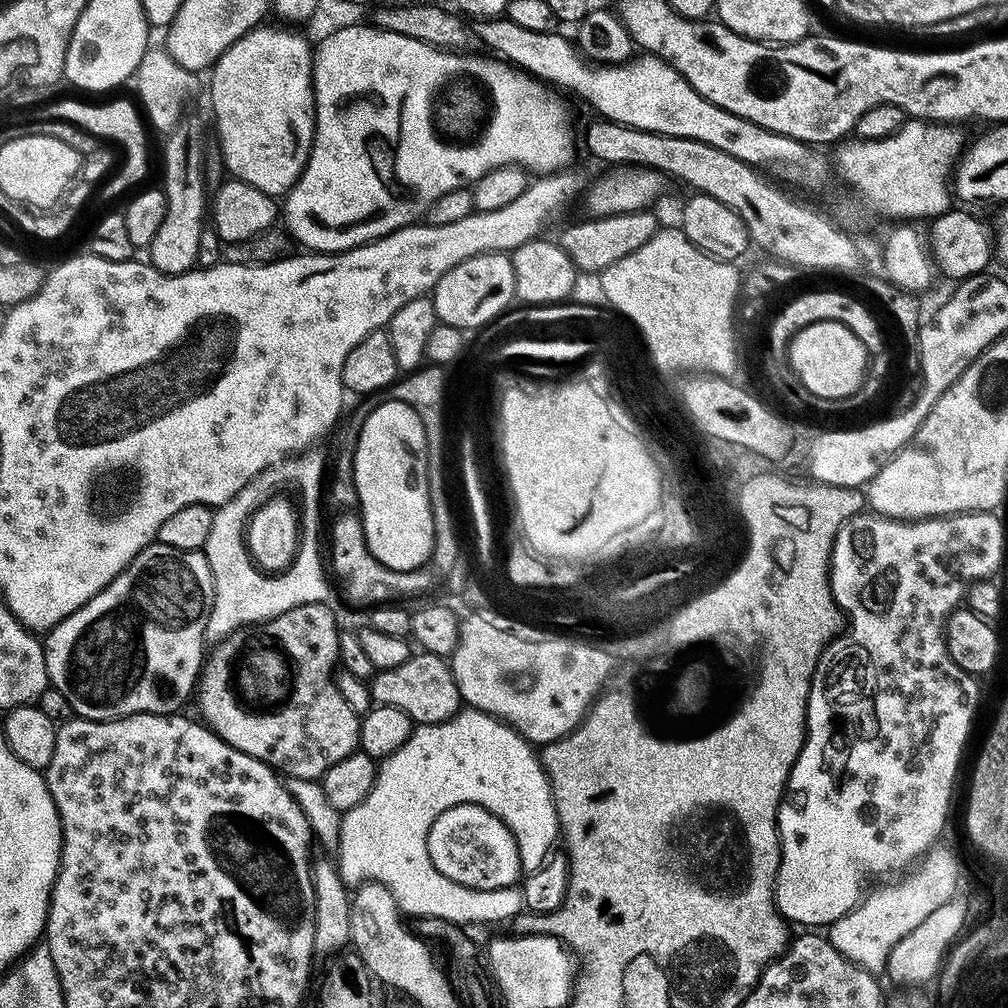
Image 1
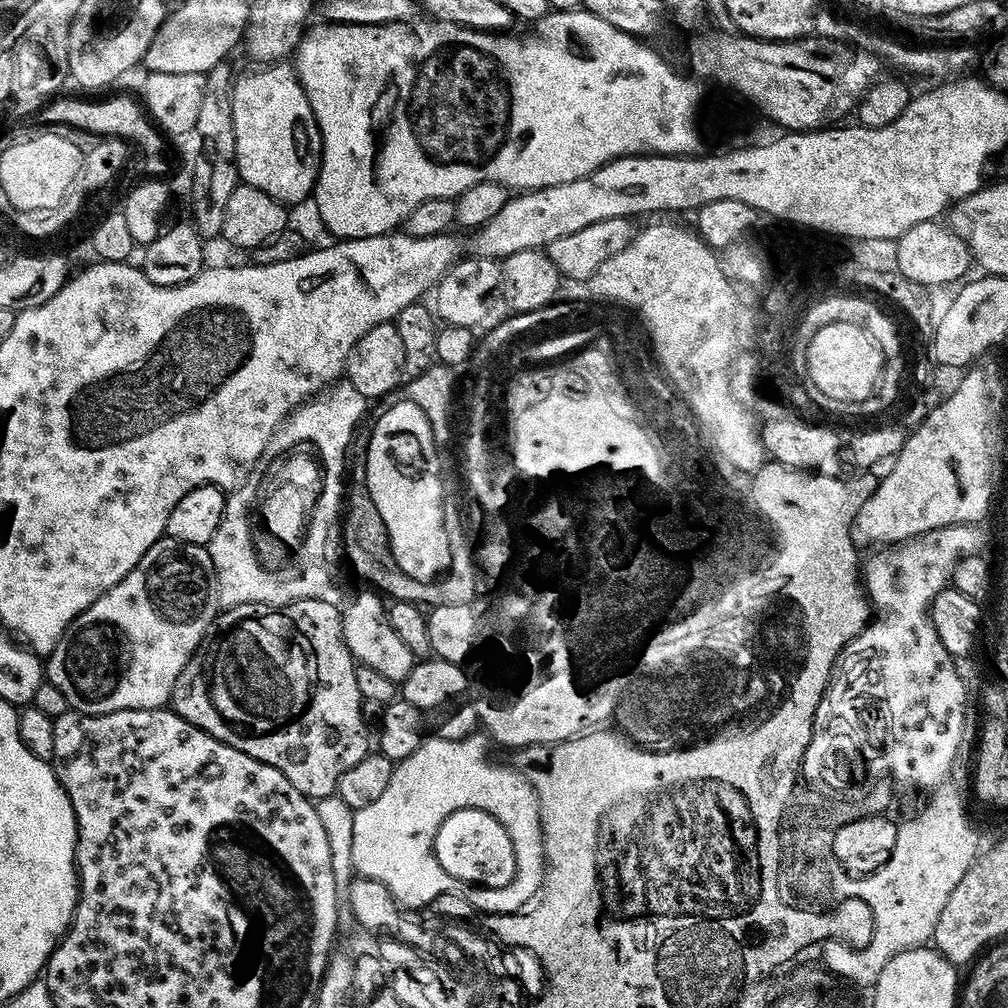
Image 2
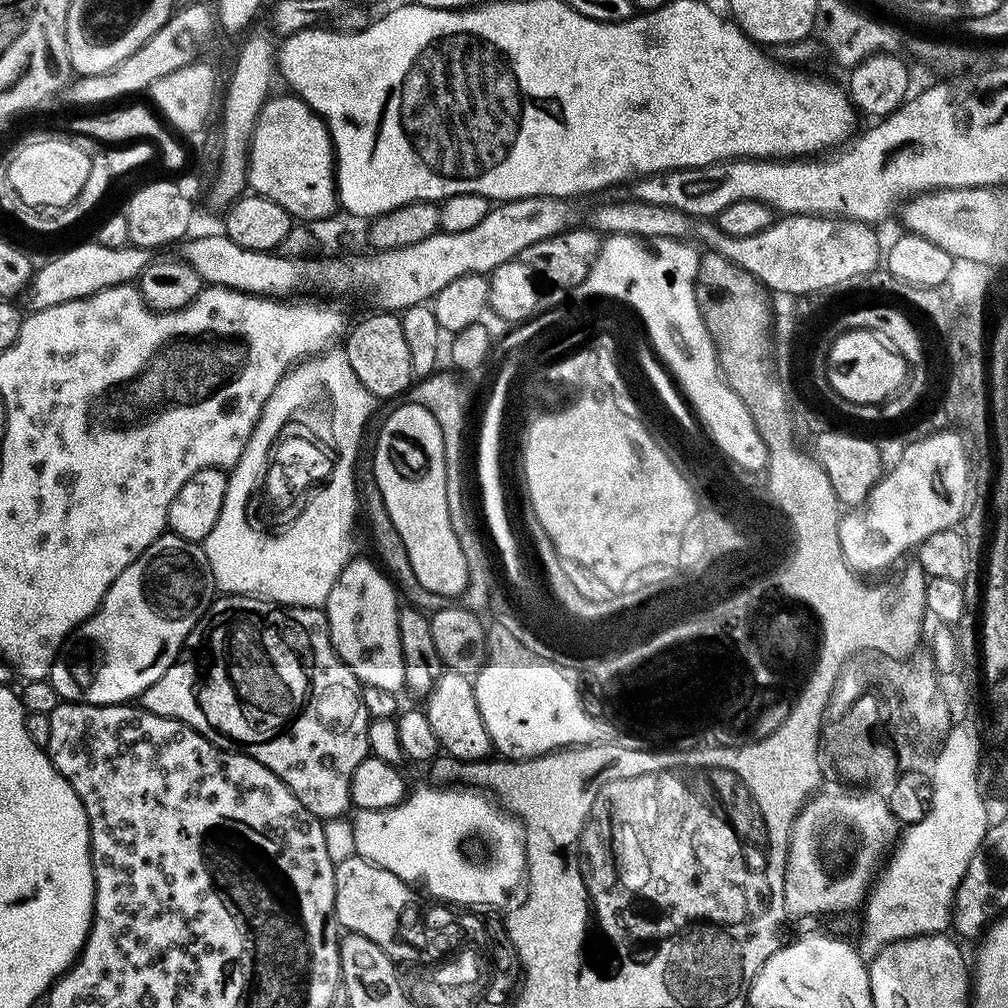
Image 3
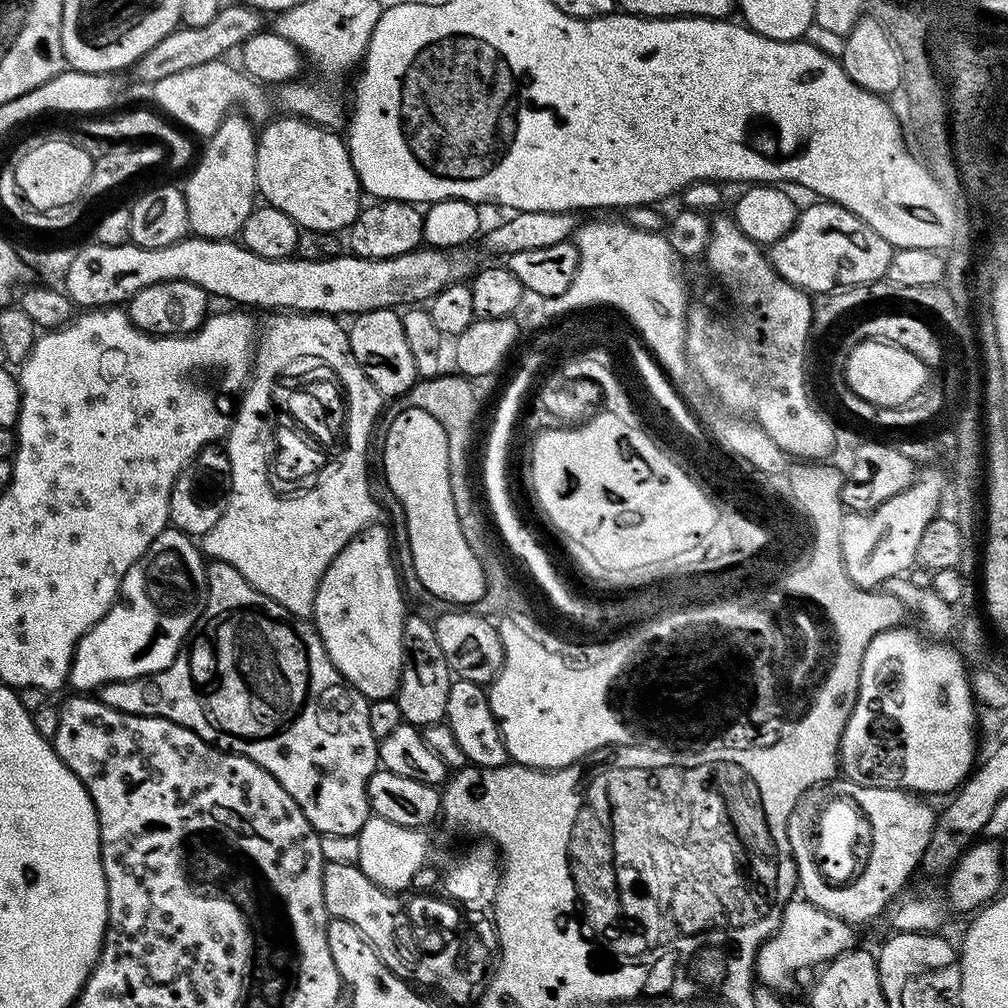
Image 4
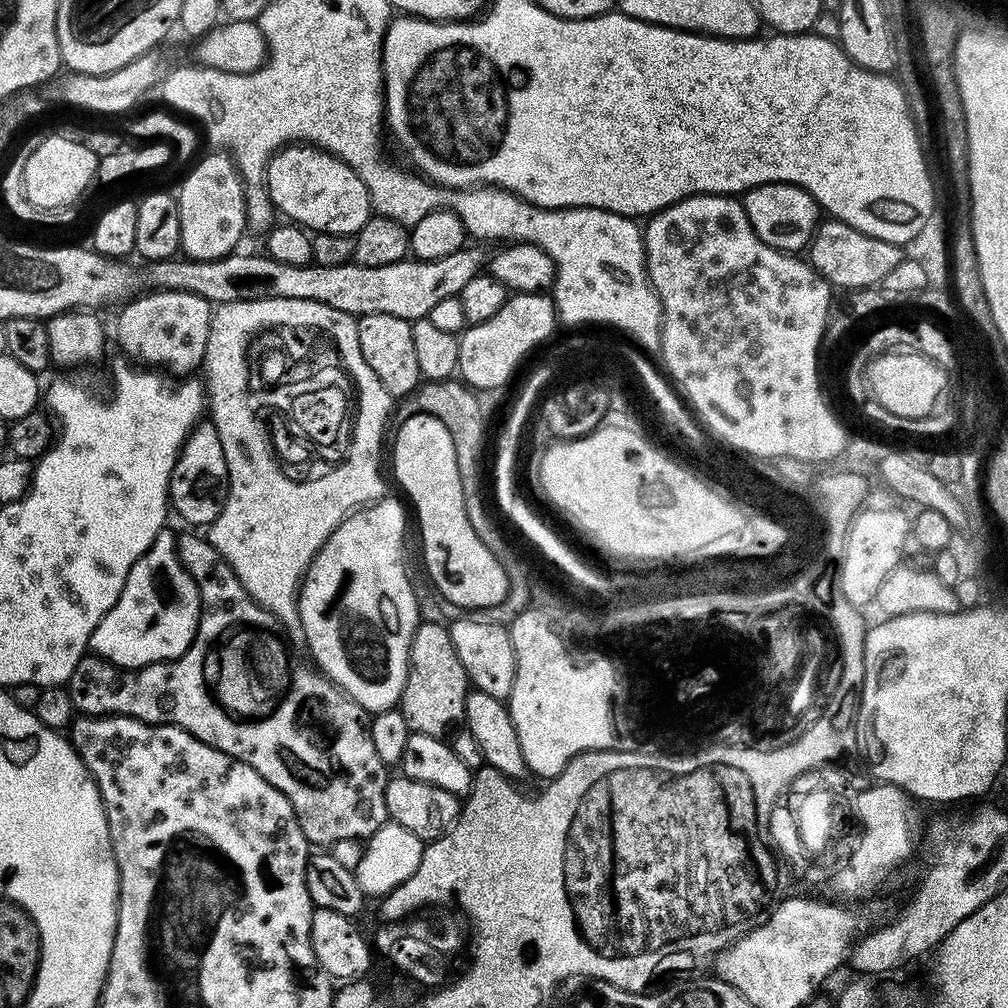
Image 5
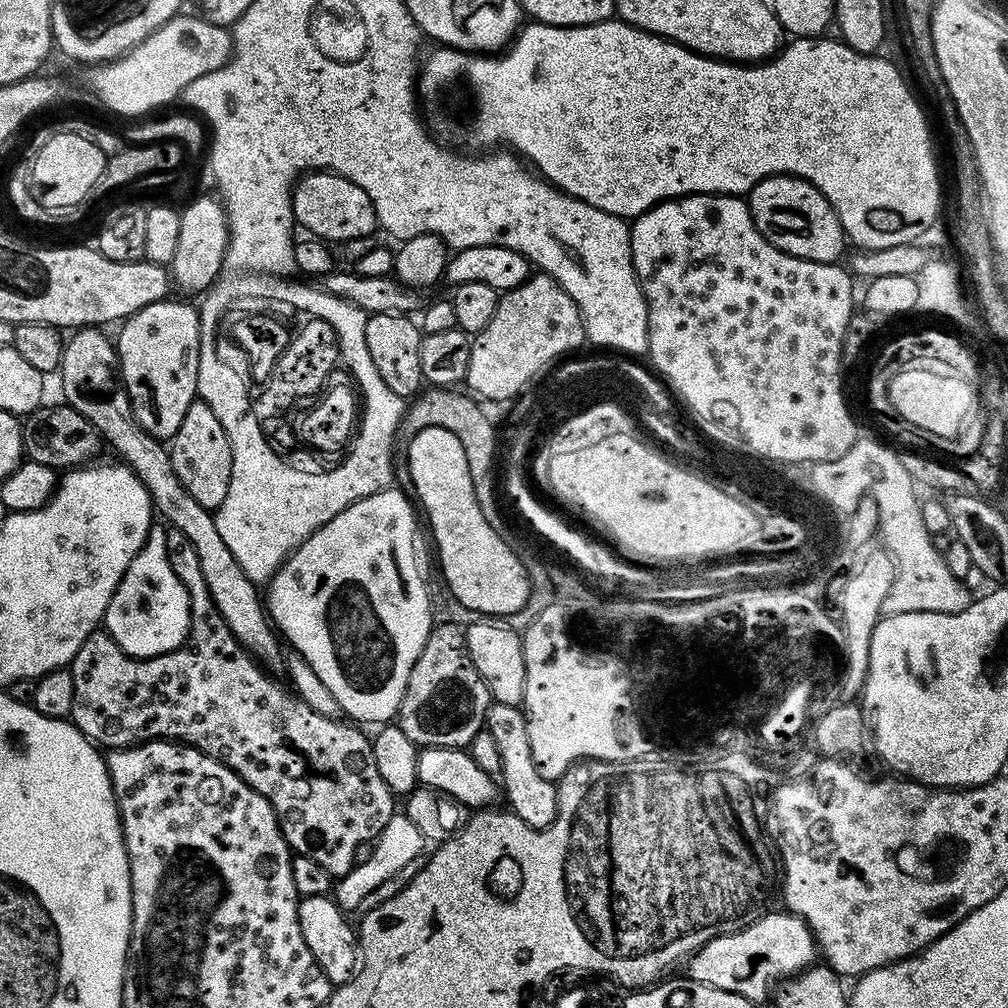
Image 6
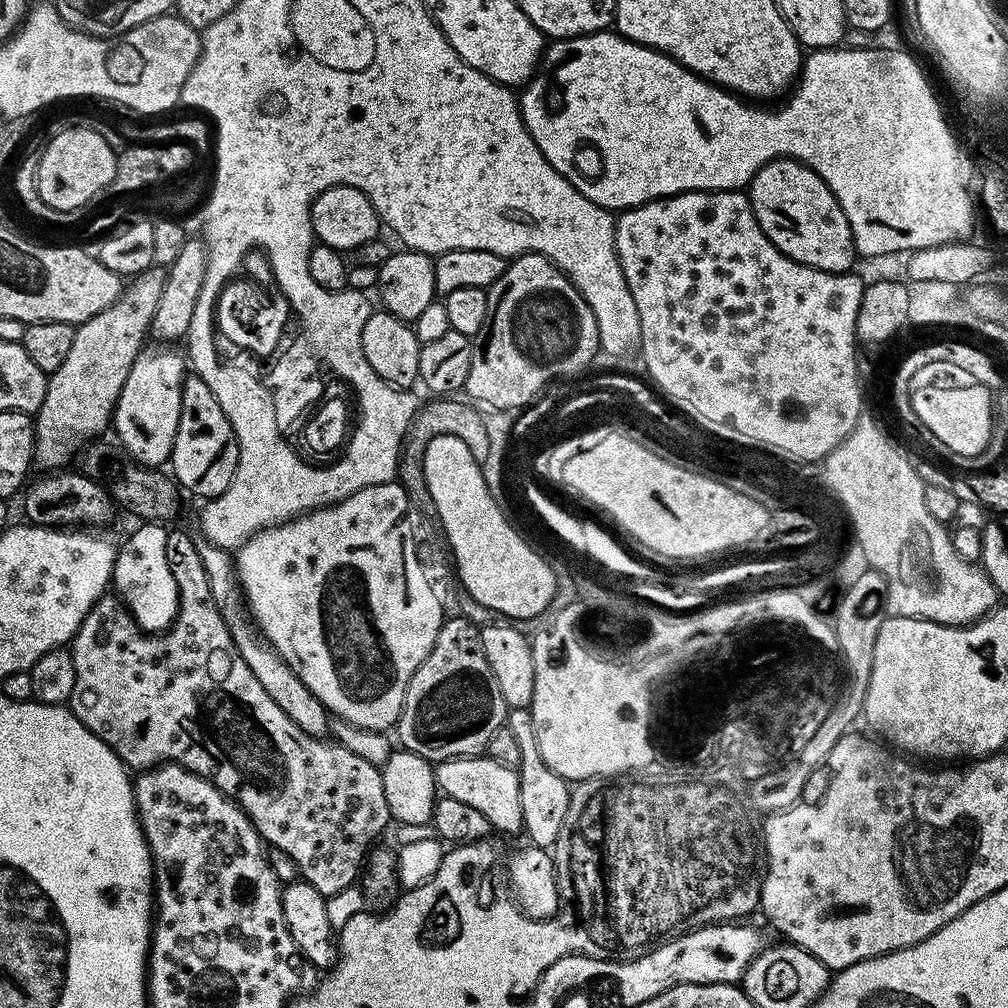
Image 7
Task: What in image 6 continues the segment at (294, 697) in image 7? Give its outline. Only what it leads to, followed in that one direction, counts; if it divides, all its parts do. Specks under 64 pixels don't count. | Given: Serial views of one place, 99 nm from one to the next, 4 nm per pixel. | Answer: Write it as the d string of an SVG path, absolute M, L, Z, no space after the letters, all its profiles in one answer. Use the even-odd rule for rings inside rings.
M93 326L73 331L67 337L58 369L60 384L64 387L63 399L69 408L78 410L78 414L82 414L95 426L96 431L106 441L107 447L109 444L120 455L117 457L142 481L159 519L161 516L162 519L169 520L175 531L190 538L190 546L194 546L194 551L198 553L202 578L206 578L206 586L210 590L214 606L245 652L261 665L269 669L279 669L282 664L282 640L270 623L261 593L260 596L256 593L259 592L257 585L253 584L252 579L238 566L238 560L234 558L234 554L230 554L230 546L222 542L215 515L202 507L186 490L186 486L182 486L172 465L171 451L161 441L146 434L142 426L138 426L132 413L128 391L124 388L116 369L118 357L115 343L111 339L107 340L100 332L103 331Z

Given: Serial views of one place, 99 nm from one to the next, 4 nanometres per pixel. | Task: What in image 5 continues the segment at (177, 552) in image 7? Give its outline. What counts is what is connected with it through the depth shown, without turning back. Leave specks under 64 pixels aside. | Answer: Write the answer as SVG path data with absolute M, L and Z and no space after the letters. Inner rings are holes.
M196 530L184 531L188 532L181 531L176 538L178 558L182 562L182 566L196 579L196 585L200 591L200 621L196 627L196 637L192 639L192 644L177 660L163 660L157 664L148 664L145 668L119 668L117 664L103 660L100 656L86 654L78 662L74 674L68 679L66 685L77 713L86 716L129 716L147 724L172 724L175 728L186 730L194 738L198 738L202 742L246 762L254 770L258 770L258 774L262 774L262 778L266 778L266 782L270 782L270 786L277 788L288 799L298 818L302 834L308 839L309 845L331 846L334 842L343 840L367 841L368 837L374 835L383 824L389 823L384 791L390 779L389 769L382 762L382 758L378 758L378 750L374 750L369 713L365 712L362 706L358 706L358 702L351 700L323 672L312 666L307 668L304 664L295 664L288 657L288 648L284 645L285 637L277 631L276 619L259 602L252 599L251 594L246 591L242 582L234 574L234 570L222 558L222 554L218 554L216 547L208 541L207 535L200 533L199 536L196 533L199 531Z

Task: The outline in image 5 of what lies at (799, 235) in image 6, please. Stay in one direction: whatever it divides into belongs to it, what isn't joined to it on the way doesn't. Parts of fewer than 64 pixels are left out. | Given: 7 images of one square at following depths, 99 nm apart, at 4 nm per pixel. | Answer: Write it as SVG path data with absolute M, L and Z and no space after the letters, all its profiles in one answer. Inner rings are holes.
M760 184L743 193L742 203L758 238L772 248L789 254L809 247L822 220L822 209L816 199L797 184Z

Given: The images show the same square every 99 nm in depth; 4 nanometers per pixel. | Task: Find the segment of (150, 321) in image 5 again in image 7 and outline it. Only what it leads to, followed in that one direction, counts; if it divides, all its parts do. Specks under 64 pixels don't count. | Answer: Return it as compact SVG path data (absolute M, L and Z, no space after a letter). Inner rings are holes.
M145 347L138 354L126 382L122 386L120 396L116 399L116 409L112 411L111 427L116 428L116 436L120 444L129 452L135 463L145 468L159 469L167 465L172 458L174 438L178 434L178 422L184 409L184 381L186 379L186 360L183 355L176 352L167 352L167 347Z

